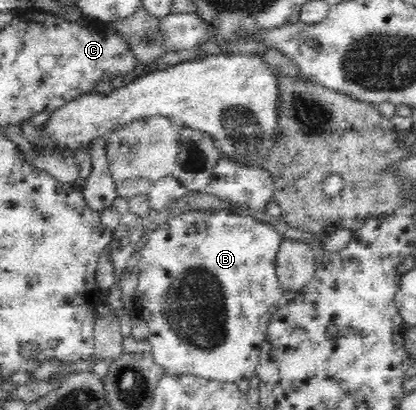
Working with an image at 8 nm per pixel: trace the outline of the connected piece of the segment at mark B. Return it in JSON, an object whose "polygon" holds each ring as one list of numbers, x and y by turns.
{"polygon":[[188,210,180,216,166,220,148,232,142,252,144,259,140,261,134,313,147,321,149,332,146,339,151,345,154,361,167,371,168,376,196,376,210,381,236,382,242,379,250,380,258,375,261,345,267,339,268,326,274,314,285,303,284,289,276,266,283,239,284,236,272,228,272,225,260,221,252,213,233,213,227,210,211,210,205,213,200,210]]}

